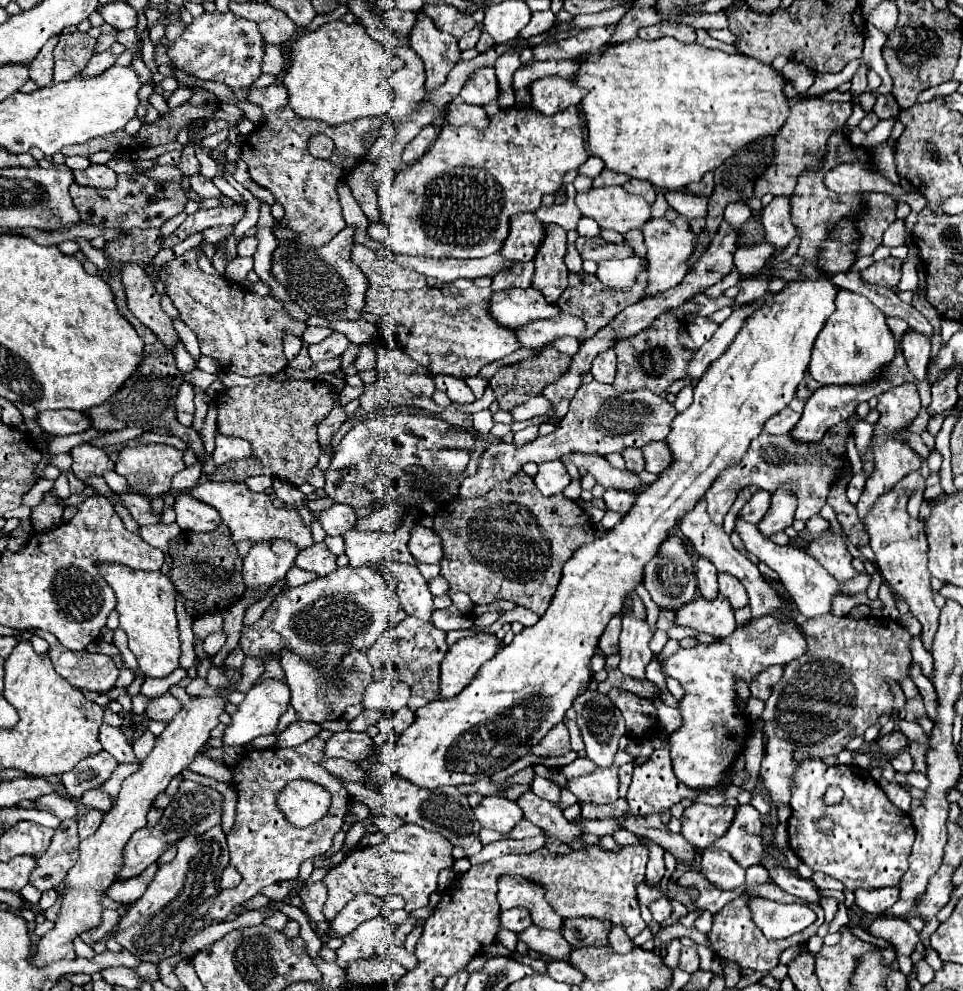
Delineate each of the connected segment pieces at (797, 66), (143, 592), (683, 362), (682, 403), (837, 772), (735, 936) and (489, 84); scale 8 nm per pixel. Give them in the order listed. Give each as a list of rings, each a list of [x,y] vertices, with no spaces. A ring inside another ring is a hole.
[[[789,60],[783,66],[781,72],[785,74],[785,78],[791,80],[791,84],[795,86],[795,90],[799,94],[805,94],[809,90],[809,86],[813,84],[813,80],[815,80],[815,72],[809,70],[803,62],[797,62],[797,60]]]
[[[99,562],[99,574],[113,588],[117,598],[117,614],[119,628],[129,638],[129,650],[137,656],[139,668],[145,676],[163,678],[169,676],[177,668],[177,660],[181,656],[179,650],[179,634],[177,634],[177,616],[175,616],[175,586],[163,572],[143,572],[131,570],[129,566]]]
[[[663,312],[653,320],[653,324],[633,338],[621,340],[615,344],[617,354],[617,378],[613,382],[613,388],[617,392],[629,392],[629,390],[651,390],[655,394],[663,394],[675,380],[685,378],[685,370],[689,364],[689,358],[693,356],[691,350],[685,350],[679,344],[677,330],[681,328],[681,322],[669,314]]]
[[[693,382],[691,386],[684,387],[676,396],[676,400],[673,403],[678,412],[685,411],[692,403],[693,389],[697,382]]]
[[[805,758],[799,764],[799,770],[793,772],[791,786],[791,808],[793,814],[789,818],[789,844],[791,850],[813,870],[825,872],[827,876],[845,884],[847,890],[857,888],[885,888],[897,886],[901,876],[907,870],[907,858],[911,854],[911,846],[915,842],[913,822],[907,812],[899,810],[885,792],[865,776],[865,772],[853,766],[825,766],[821,758]],[[829,786],[843,788],[843,798],[839,804],[823,804],[823,792]]]
[[[767,884],[767,886],[755,886],[753,890],[747,890],[743,892],[741,896],[737,896],[735,900],[731,900],[729,904],[725,904],[719,912],[713,914],[713,926],[711,930],[707,932],[707,938],[709,938],[709,948],[719,956],[719,958],[725,958],[725,960],[731,960],[731,962],[737,962],[743,970],[749,968],[749,970],[755,970],[755,972],[763,972],[767,974],[771,968],[775,968],[779,964],[779,954],[791,946],[801,946],[805,944],[815,932],[817,928],[823,924],[823,908],[819,904],[813,904],[813,902],[807,902],[813,912],[817,914],[817,920],[815,924],[811,924],[807,930],[799,932],[799,934],[793,934],[781,942],[773,942],[769,938],[763,936],[763,932],[757,928],[757,924],[753,922],[751,918],[751,910],[749,910],[749,898],[753,896],[761,896],[761,898],[769,898],[769,900],[776,901],[783,904],[791,904],[797,902],[797,898],[793,898],[791,894],[783,892],[780,887],[775,884]]]
[[[481,68],[461,90],[461,98],[469,104],[489,104],[499,98],[499,86],[493,68]]]

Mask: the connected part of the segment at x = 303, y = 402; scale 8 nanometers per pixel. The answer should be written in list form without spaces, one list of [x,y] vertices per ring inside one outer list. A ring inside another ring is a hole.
[[[297,380],[297,382],[257,382],[245,388],[227,388],[215,400],[219,416],[217,416],[217,432],[223,436],[235,436],[251,442],[251,456],[245,460],[230,461],[215,468],[209,481],[214,482],[245,482],[251,476],[273,476],[291,482],[293,486],[301,486],[307,482],[311,470],[317,466],[321,456],[321,448],[317,442],[317,424],[327,418],[331,412],[335,398],[331,388],[323,380]]]

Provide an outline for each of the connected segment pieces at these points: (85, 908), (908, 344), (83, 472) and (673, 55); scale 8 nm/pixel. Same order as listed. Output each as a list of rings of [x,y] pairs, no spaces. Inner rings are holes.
[[[173,686],[169,690],[177,700],[183,702],[183,710],[167,724],[165,732],[155,738],[155,746],[151,754],[141,762],[139,772],[133,776],[125,778],[119,790],[119,796],[115,798],[115,804],[109,812],[105,812],[103,822],[99,830],[81,840],[79,844],[79,858],[77,864],[69,870],[65,878],[65,888],[63,888],[63,902],[61,902],[61,912],[55,922],[55,926],[39,940],[35,954],[31,956],[33,966],[45,966],[57,960],[73,960],[75,948],[73,948],[73,938],[81,936],[81,932],[87,932],[91,928],[97,928],[101,924],[101,912],[103,912],[103,896],[107,894],[107,888],[117,880],[117,874],[121,872],[123,864],[123,848],[127,840],[131,838],[133,832],[143,828],[147,824],[145,816],[149,808],[153,806],[153,800],[157,798],[159,792],[167,788],[167,784],[181,774],[195,754],[205,746],[209,740],[209,732],[219,724],[219,714],[223,712],[223,706],[227,702],[227,694],[233,692],[233,688],[225,686],[221,688],[219,696],[189,696],[185,694],[185,688]]]
[[[909,328],[901,336],[901,350],[903,350],[903,356],[905,356],[907,366],[913,372],[913,376],[917,380],[925,380],[927,378],[927,364],[931,358],[929,338],[925,334],[919,334],[917,330]]]
[[[81,444],[73,448],[73,472],[79,480],[89,476],[101,476],[105,470],[113,470],[115,462],[105,454],[105,450],[93,444]]]
[[[635,38],[631,42],[623,42],[617,46],[605,46],[603,50],[593,50],[585,56],[581,56],[583,62],[579,64],[579,72],[575,74],[573,82],[581,88],[587,88],[587,96],[581,100],[581,110],[585,112],[585,122],[588,130],[588,148],[592,155],[599,156],[605,166],[613,172],[627,174],[637,180],[647,180],[659,190],[679,190],[685,188],[689,182],[699,182],[705,172],[715,170],[719,164],[723,164],[727,158],[731,158],[737,150],[749,146],[755,140],[775,136],[785,120],[789,118],[789,102],[783,92],[783,86],[787,80],[779,70],[775,70],[771,64],[763,64],[751,56],[745,54],[727,54],[723,50],[711,50],[699,44],[685,44],[675,38],[659,38],[659,40],[641,40]]]

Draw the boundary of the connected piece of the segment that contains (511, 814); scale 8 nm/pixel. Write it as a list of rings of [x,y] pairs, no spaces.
[[[485,796],[473,810],[475,818],[481,822],[483,828],[501,834],[511,832],[513,826],[523,820],[523,810],[513,800],[503,796]]]

